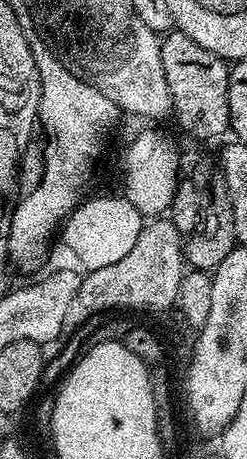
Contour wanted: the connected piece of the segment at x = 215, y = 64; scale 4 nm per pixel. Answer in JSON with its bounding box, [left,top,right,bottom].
[161,28,231,138]

